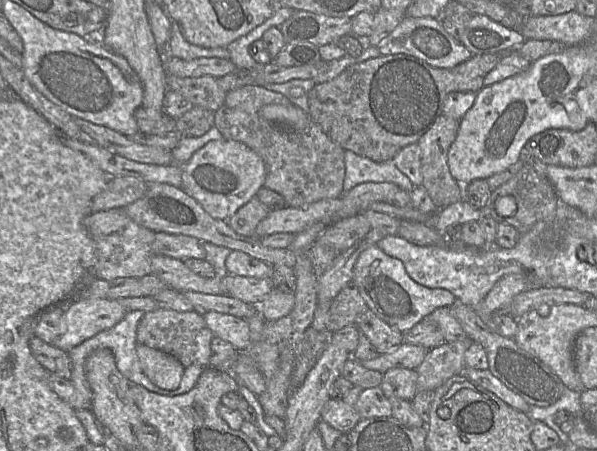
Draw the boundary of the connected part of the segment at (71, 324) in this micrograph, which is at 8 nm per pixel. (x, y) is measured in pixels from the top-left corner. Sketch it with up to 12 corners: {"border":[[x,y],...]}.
{"border":[[77,297],[52,345],[68,352],[126,314],[116,299]]}

